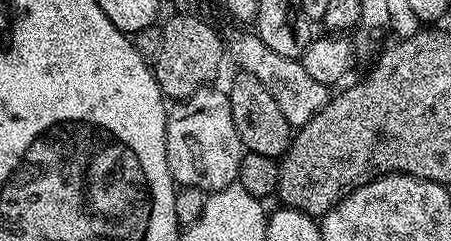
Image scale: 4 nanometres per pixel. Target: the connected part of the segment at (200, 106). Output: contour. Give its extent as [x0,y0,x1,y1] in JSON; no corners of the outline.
[165,87,243,191]

